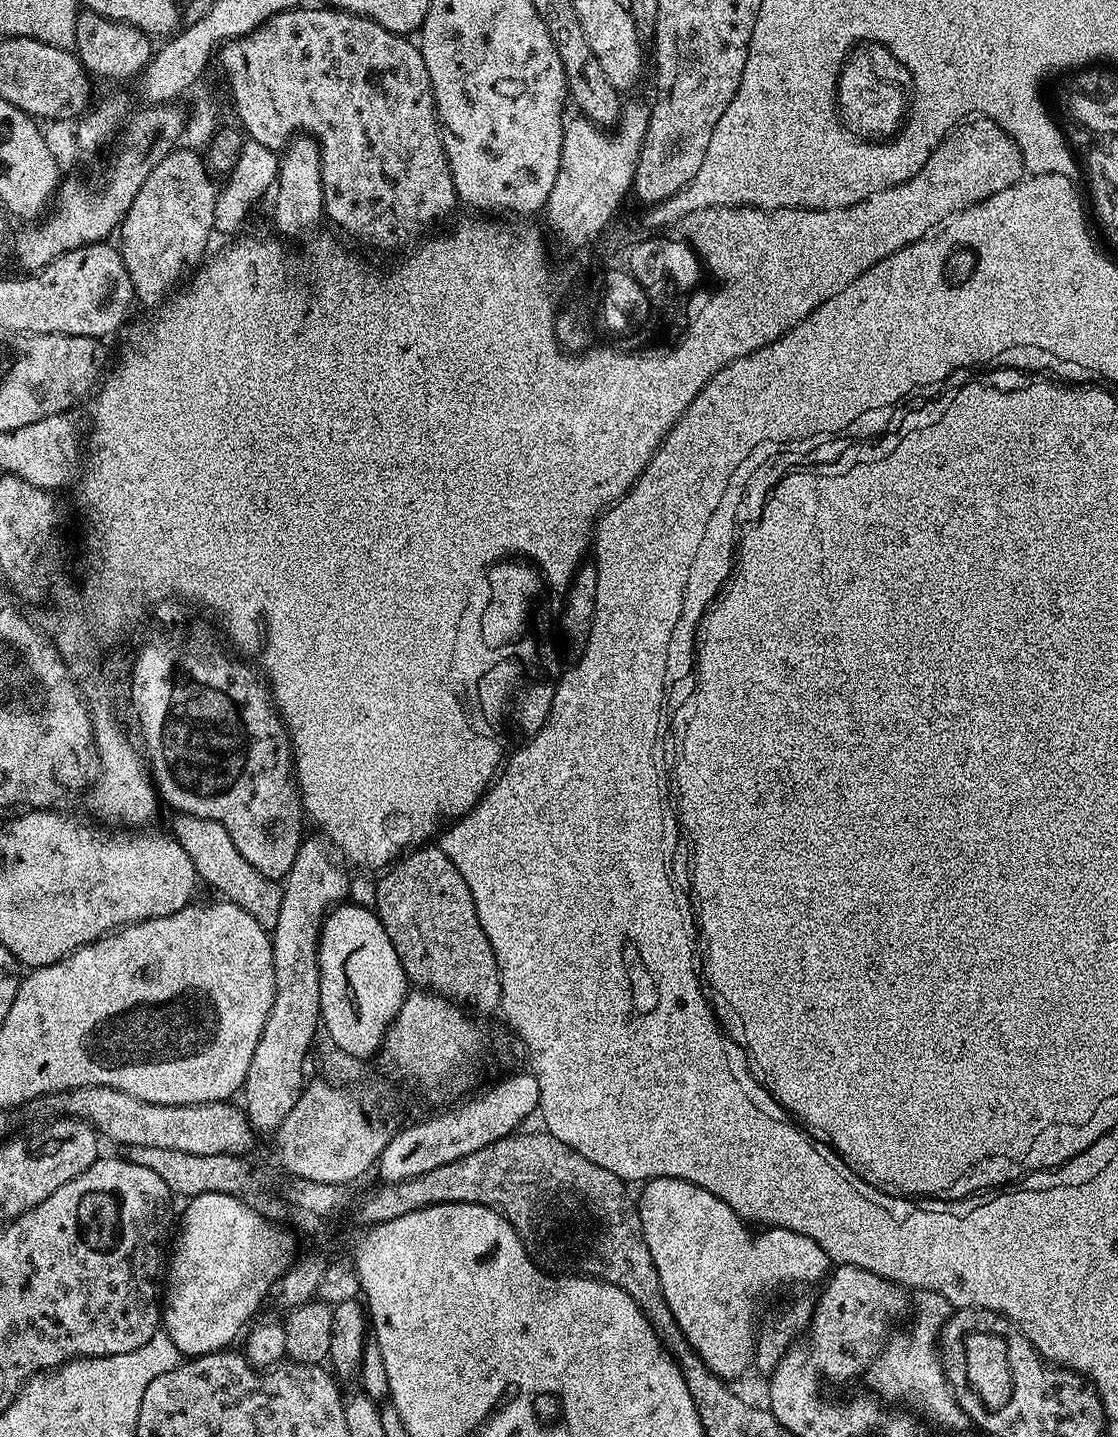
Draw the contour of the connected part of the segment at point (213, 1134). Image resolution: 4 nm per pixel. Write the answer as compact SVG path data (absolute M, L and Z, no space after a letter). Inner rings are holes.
M104 1084L69 1089L41 1096L29 1101L34 1112L58 1111L73 1119L89 1123L104 1137L128 1147L130 1145L157 1146L162 1149L182 1150L183 1153L245 1155L256 1138L247 1113L235 1103L216 1101L200 1104L156 1104L134 1098L125 1091L114 1090Z

